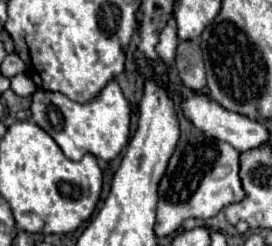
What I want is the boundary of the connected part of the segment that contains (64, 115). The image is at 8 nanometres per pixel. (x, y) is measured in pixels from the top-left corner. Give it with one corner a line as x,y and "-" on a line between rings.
109,81
105,89
87,105
75,103
63,93
45,93
35,91
31,101
31,115
33,121
53,137
53,141
61,147
67,159
79,161
85,153
93,153
103,161
113,161
121,149
129,141
129,121
131,121
131,107
123,97
117,81

